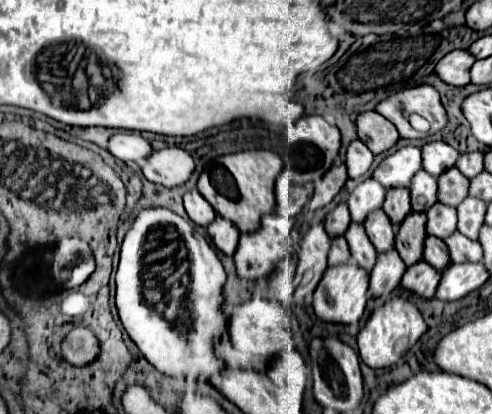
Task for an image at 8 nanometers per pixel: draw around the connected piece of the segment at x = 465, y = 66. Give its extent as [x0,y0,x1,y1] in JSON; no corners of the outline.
[436,50,476,86]

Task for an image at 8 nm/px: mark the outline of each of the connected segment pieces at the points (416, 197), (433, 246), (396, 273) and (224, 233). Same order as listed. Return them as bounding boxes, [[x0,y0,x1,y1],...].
[[410,170,438,212],[424,236,450,272],[370,250,406,298],[208,216,240,256]]

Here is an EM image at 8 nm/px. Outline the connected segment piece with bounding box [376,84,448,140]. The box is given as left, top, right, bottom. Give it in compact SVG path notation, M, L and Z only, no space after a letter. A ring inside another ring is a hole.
M426 84L416 86L416 88L406 88L398 94L388 96L386 100L382 100L376 106L376 112L382 114L384 118L388 118L396 126L398 134L402 138L408 138L408 140L422 140L430 134L436 134L448 122L448 116L446 116L442 102L440 102L438 92L432 86L426 86ZM410 114L424 116L430 122L430 132L428 134L416 132L408 122Z

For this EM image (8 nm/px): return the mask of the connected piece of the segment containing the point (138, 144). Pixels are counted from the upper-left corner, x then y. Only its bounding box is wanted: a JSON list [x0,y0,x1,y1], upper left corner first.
[108,132,152,162]

